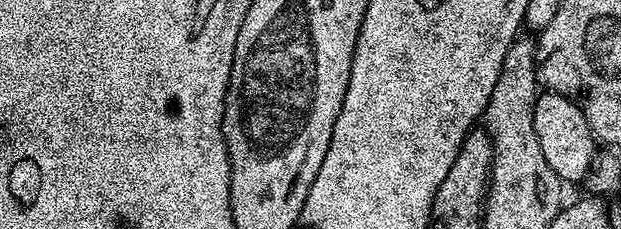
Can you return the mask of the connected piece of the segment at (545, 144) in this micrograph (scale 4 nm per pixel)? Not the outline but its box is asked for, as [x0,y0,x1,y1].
[534,91,596,182]

